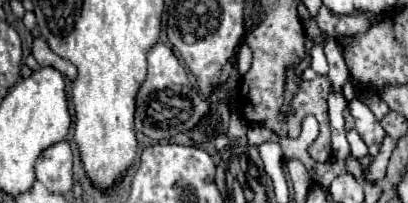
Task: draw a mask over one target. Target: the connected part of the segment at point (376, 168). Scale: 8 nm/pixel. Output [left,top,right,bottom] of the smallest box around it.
[366,136,392,182]

